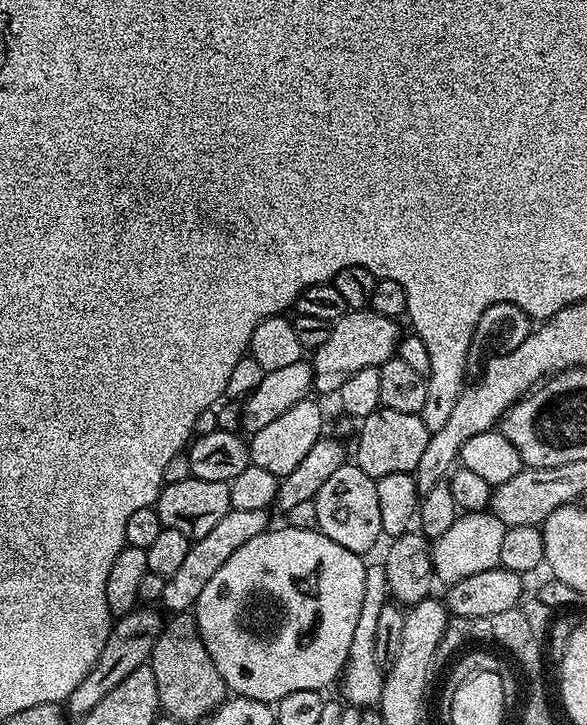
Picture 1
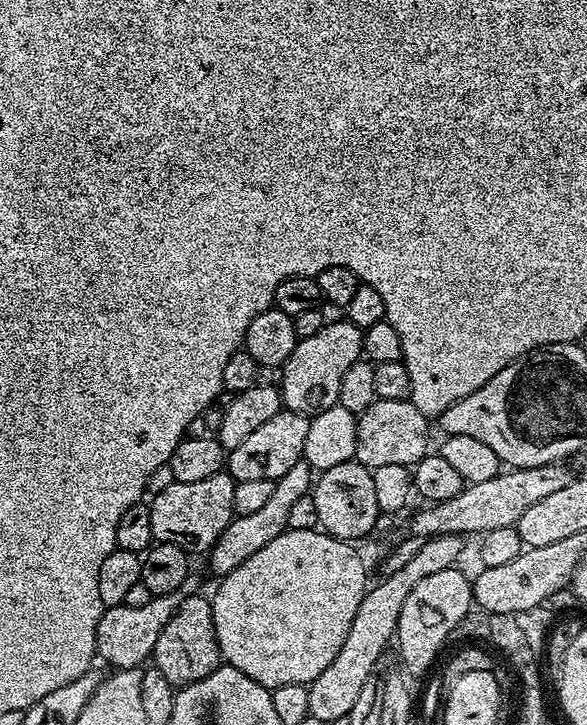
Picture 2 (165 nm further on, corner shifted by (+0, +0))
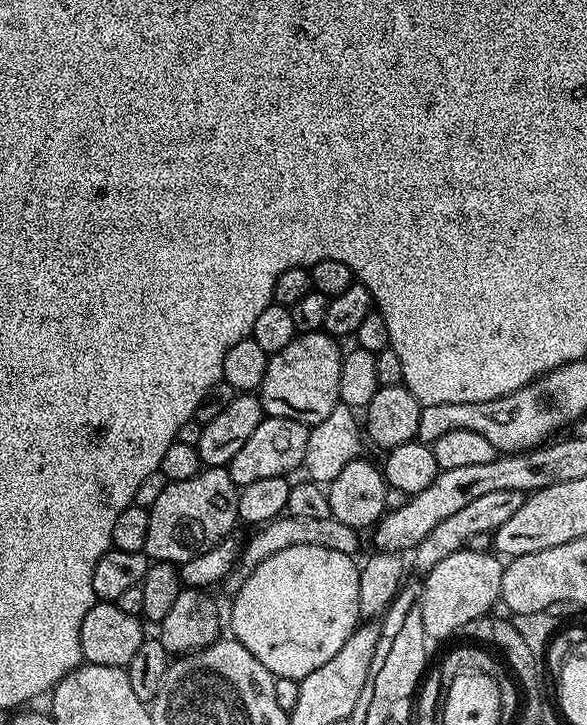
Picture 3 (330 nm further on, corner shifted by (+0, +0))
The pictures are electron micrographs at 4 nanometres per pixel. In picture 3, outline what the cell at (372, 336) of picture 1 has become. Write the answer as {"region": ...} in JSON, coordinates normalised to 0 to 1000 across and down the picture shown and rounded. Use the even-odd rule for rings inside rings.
{"region":[[[513,458],[499,462],[492,474],[477,486],[457,492],[453,516],[446,521],[440,545],[451,570],[479,574],[533,588],[572,563],[576,543],[576,516],[583,484],[571,468],[557,458]]]}

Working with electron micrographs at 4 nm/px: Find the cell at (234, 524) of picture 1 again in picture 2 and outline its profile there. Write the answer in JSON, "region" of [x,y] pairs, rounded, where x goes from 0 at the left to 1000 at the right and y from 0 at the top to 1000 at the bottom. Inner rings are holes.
{"region":[[[327,797],[313,800],[303,817],[247,826],[247,833],[225,834],[225,830],[213,830],[179,837],[164,870],[164,905],[177,909],[184,916],[193,916],[189,920],[198,924],[239,921],[257,906],[269,886],[269,874],[283,869],[283,858],[296,852],[307,832],[317,822],[336,821],[337,811],[330,800]]]}

